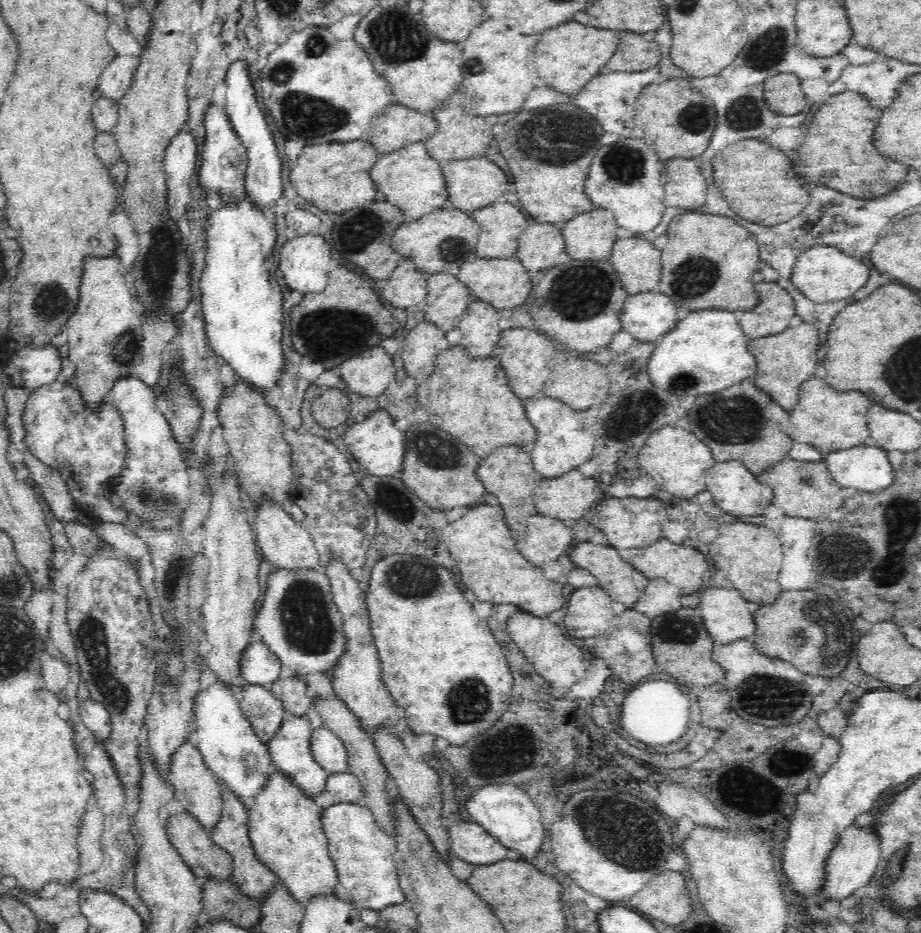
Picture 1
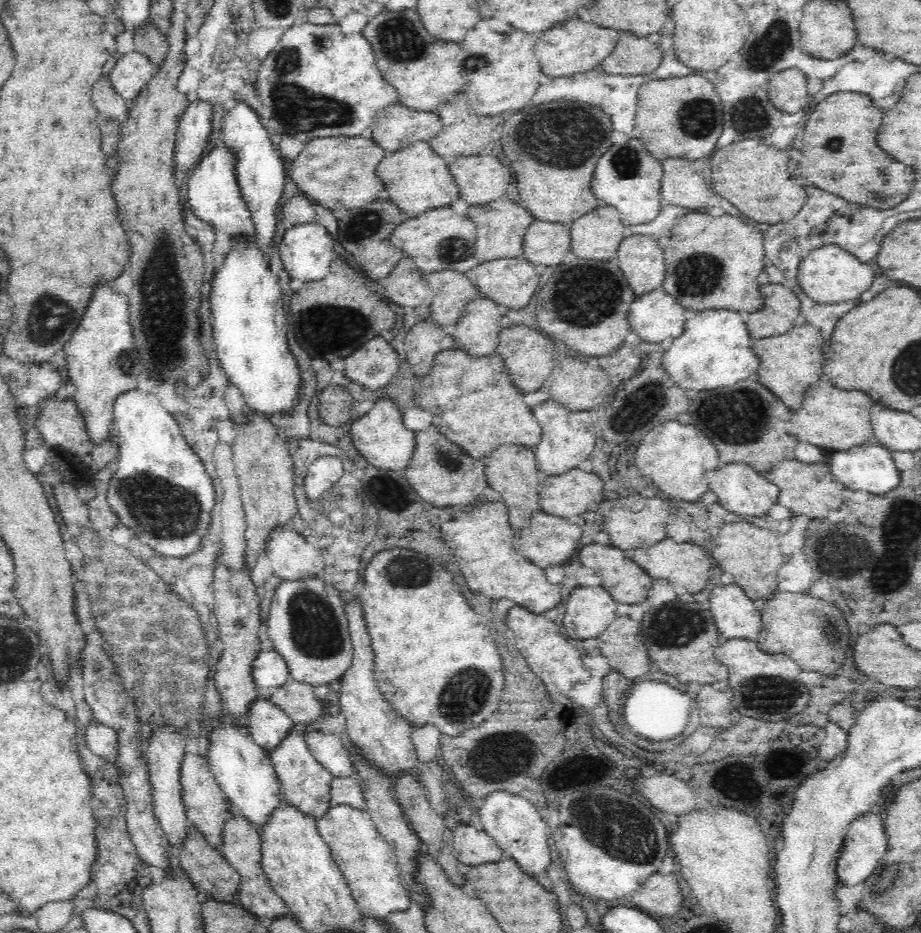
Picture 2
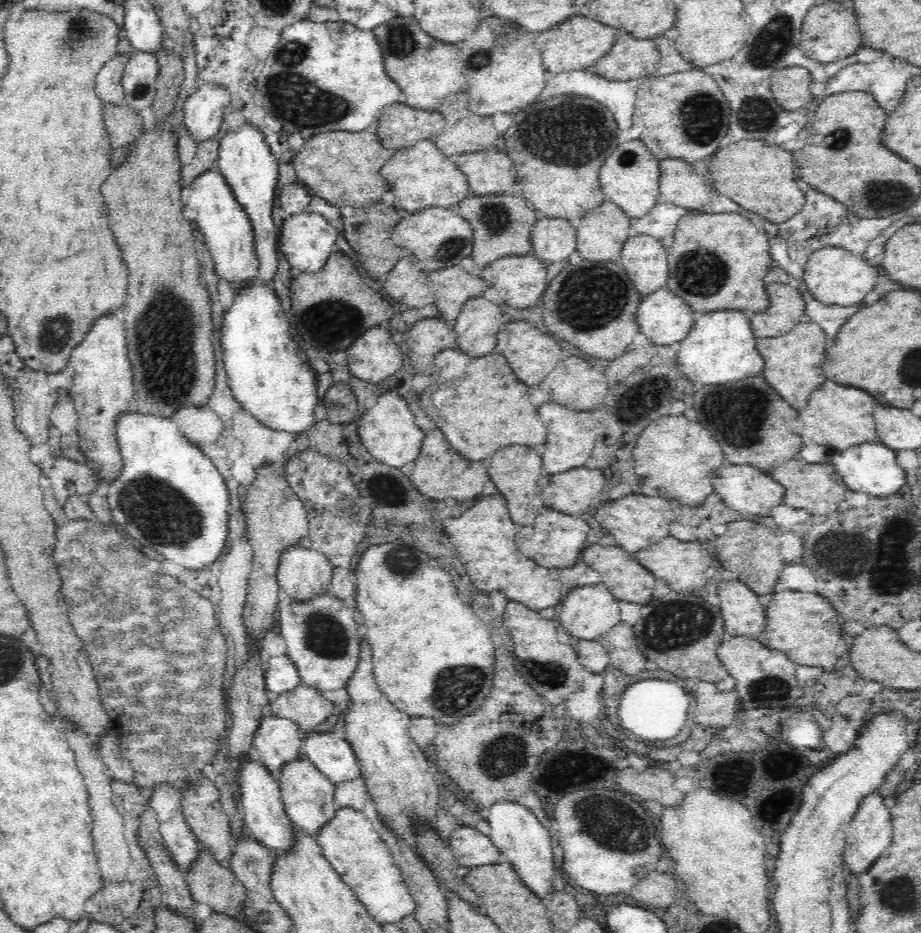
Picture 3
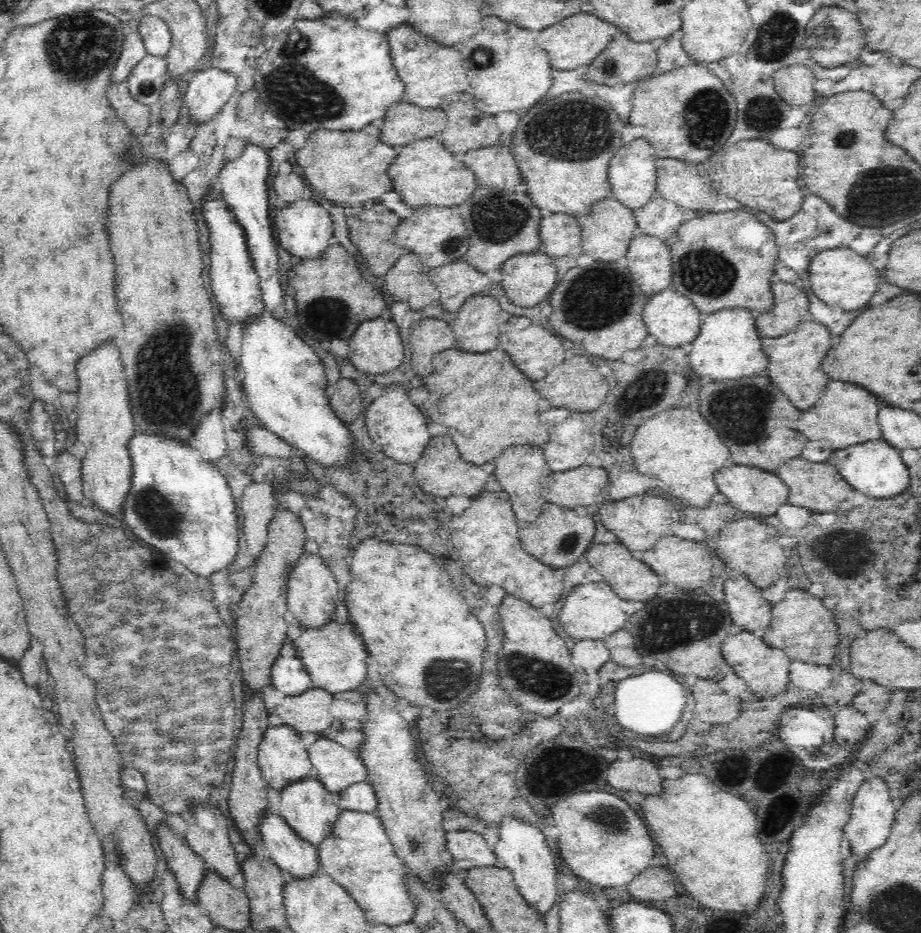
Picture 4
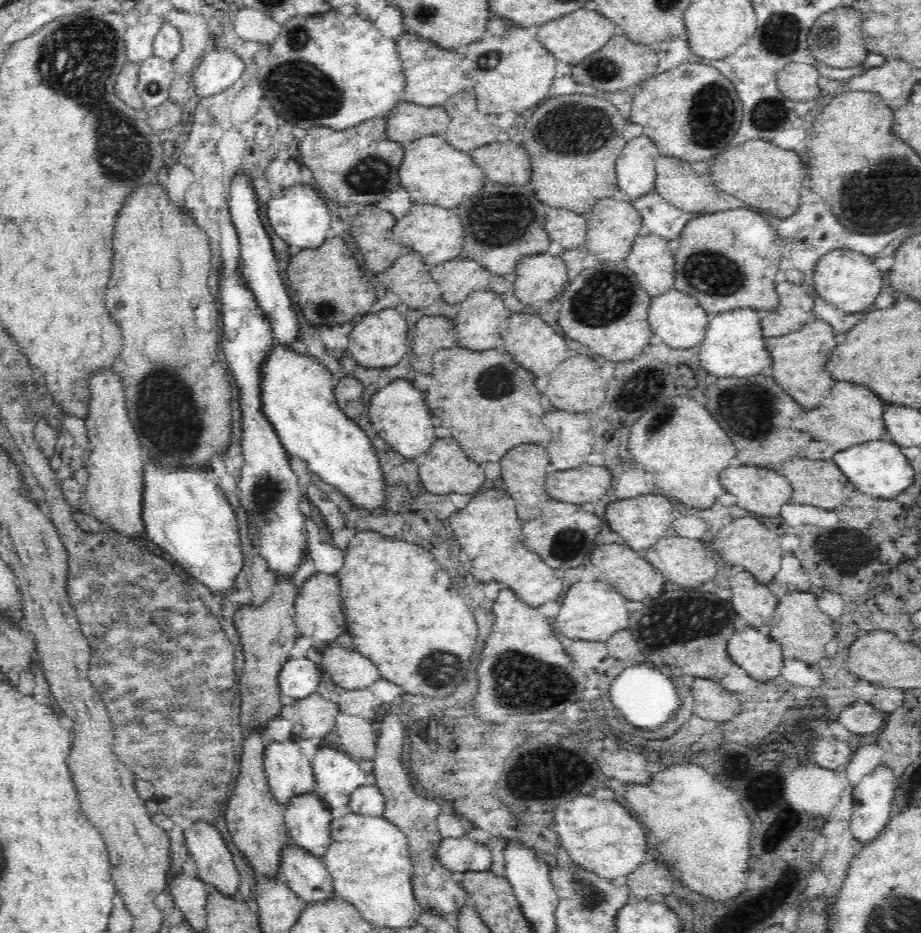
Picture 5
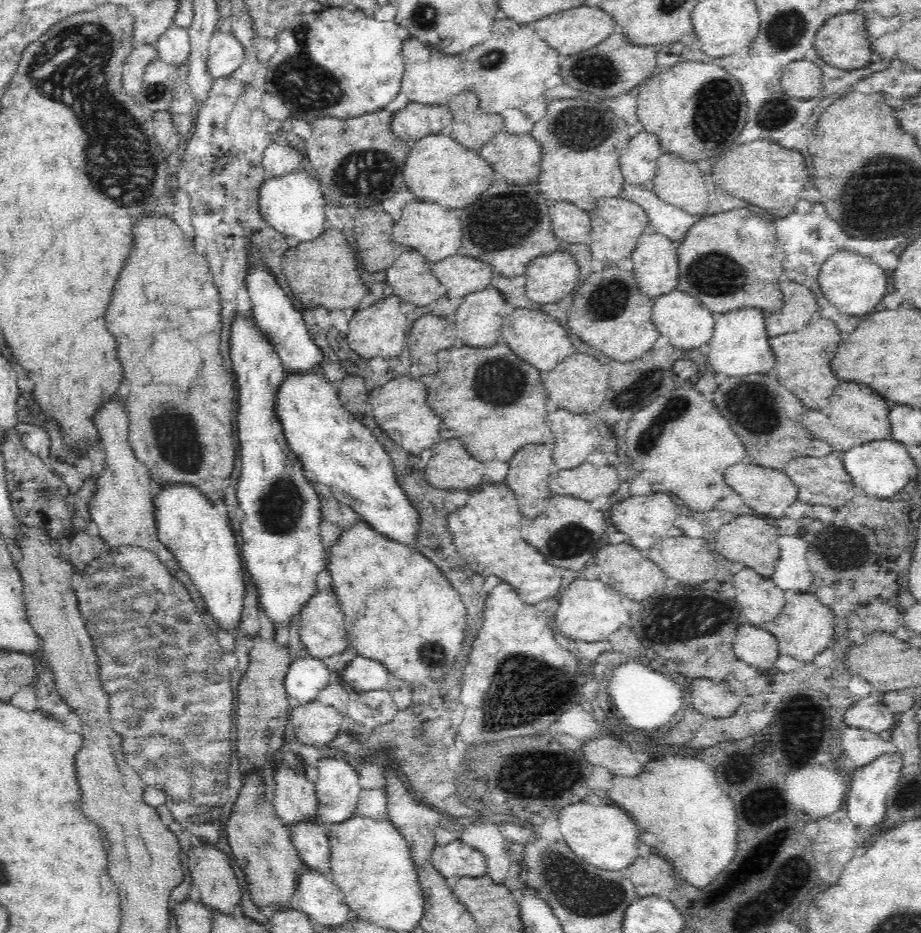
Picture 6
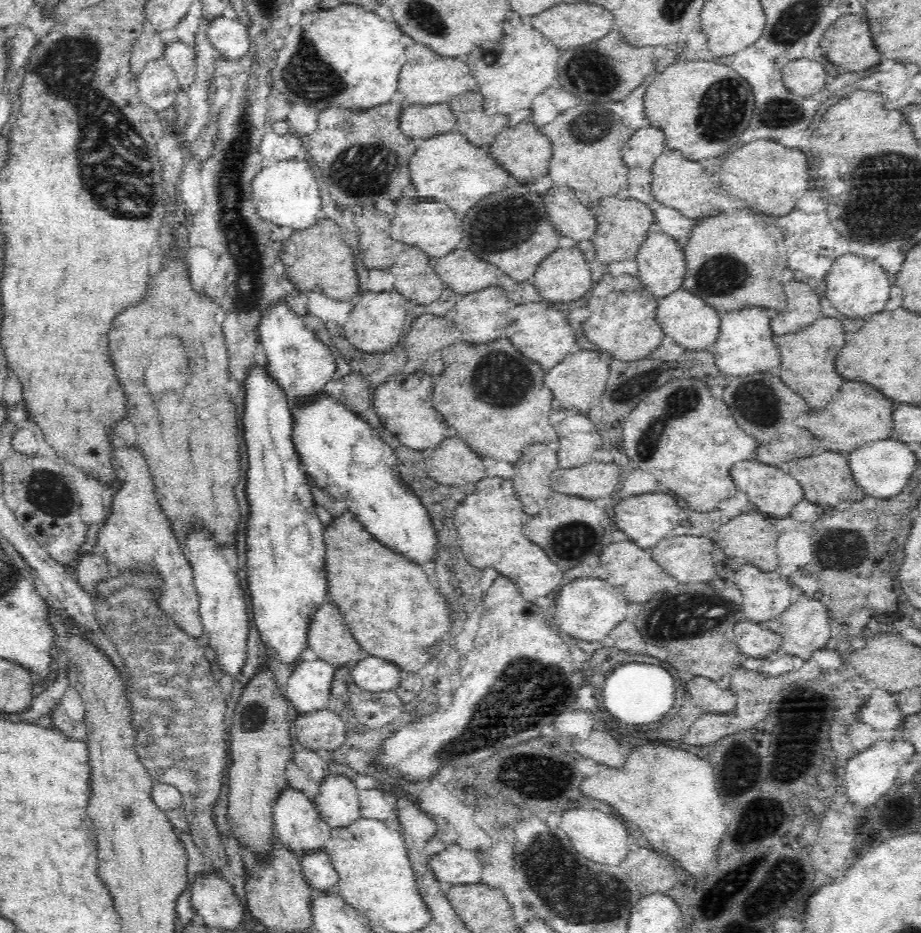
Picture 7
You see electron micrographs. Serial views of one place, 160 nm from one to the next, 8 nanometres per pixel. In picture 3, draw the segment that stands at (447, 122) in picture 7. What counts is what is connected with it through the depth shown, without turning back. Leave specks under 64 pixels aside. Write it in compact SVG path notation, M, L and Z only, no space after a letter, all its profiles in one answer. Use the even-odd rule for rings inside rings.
M400 103L385 106L376 123L380 142L394 150L421 140L433 140L444 128L445 118L441 112L415 109Z

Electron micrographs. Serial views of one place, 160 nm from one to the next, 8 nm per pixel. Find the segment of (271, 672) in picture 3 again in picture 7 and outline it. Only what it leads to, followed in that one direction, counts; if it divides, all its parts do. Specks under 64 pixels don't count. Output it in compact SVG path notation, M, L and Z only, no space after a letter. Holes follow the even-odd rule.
M322 659L302 661L287 680L287 700L298 714L312 714L330 709L332 682L336 667Z

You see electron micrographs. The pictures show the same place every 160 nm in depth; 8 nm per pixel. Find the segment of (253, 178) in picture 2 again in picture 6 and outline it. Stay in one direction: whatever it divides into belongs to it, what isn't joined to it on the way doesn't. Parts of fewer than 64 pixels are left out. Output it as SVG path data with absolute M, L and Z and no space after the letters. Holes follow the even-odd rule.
M250 254L250 261L252 268L248 270L247 285L249 298L253 303L255 326L264 335L264 339L274 347L287 376L314 374L324 362L321 344L313 342L311 330L306 327L302 314L294 308L284 290L276 283L276 279L270 277L267 270L261 266L257 254Z

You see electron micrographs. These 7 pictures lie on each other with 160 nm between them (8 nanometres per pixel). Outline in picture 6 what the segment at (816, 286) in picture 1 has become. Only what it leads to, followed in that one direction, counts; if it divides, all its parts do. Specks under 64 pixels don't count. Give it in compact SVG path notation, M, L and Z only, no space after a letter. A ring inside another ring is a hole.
M848 251L838 252L826 260L820 272L818 282L821 290L828 302L844 314L850 314L850 316L868 314L886 296L888 276L878 264L872 264L867 256Z

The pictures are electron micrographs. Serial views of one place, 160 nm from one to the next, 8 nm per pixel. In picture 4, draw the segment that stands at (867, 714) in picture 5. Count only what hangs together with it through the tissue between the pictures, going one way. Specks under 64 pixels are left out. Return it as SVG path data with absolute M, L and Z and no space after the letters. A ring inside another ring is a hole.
M848 706L840 709L834 716L836 742L840 745L859 745L871 730L871 724L860 709Z

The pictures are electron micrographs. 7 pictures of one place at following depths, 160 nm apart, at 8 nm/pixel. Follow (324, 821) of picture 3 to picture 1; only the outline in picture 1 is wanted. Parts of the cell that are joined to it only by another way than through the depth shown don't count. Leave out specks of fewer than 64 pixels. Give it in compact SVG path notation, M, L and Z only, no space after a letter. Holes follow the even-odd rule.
M286 713L282 726L278 728L276 736L266 745L270 751L273 767L278 773L282 773L288 778L290 783L294 783L302 795L310 801L319 801L327 788L328 777L331 776L318 762L313 758L311 749L311 736L313 729L307 716L294 716L292 713Z

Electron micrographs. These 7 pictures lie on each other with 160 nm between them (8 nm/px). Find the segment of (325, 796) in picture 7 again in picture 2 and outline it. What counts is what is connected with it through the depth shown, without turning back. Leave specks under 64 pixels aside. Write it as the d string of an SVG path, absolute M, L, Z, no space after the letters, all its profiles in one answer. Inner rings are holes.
M306 731L304 739L312 756L333 777L346 778L354 774L352 753L334 733Z

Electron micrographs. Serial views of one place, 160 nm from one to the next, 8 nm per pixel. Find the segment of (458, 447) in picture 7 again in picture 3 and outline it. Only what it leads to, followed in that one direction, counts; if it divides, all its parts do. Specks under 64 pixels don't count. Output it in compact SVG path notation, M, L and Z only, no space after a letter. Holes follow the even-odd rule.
M435 428L425 434L420 456L412 464L410 480L422 494L430 496L430 498L436 500L456 498L459 501L465 501L482 496L480 492L482 492L484 484L491 480L488 472L489 470L482 468L478 462L466 460L448 442L444 431Z

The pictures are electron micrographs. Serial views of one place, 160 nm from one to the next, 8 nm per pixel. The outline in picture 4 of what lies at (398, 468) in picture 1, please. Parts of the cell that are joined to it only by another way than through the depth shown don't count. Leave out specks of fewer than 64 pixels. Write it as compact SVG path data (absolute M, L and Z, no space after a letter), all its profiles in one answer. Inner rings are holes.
M400 384L387 386L377 399L364 407L364 416L366 428L374 441L378 441L386 454L396 462L408 465L418 460L431 440L430 432L428 432L429 418L422 407L410 401L408 392Z

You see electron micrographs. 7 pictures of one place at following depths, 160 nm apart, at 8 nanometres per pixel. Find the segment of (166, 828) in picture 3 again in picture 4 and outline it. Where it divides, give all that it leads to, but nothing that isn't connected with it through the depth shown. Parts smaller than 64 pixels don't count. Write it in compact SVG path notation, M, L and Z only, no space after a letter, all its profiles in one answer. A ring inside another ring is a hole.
M161 824L155 834L157 844L163 851L168 873L174 878L179 892L186 901L197 905L200 886L208 872L207 867L168 824Z

